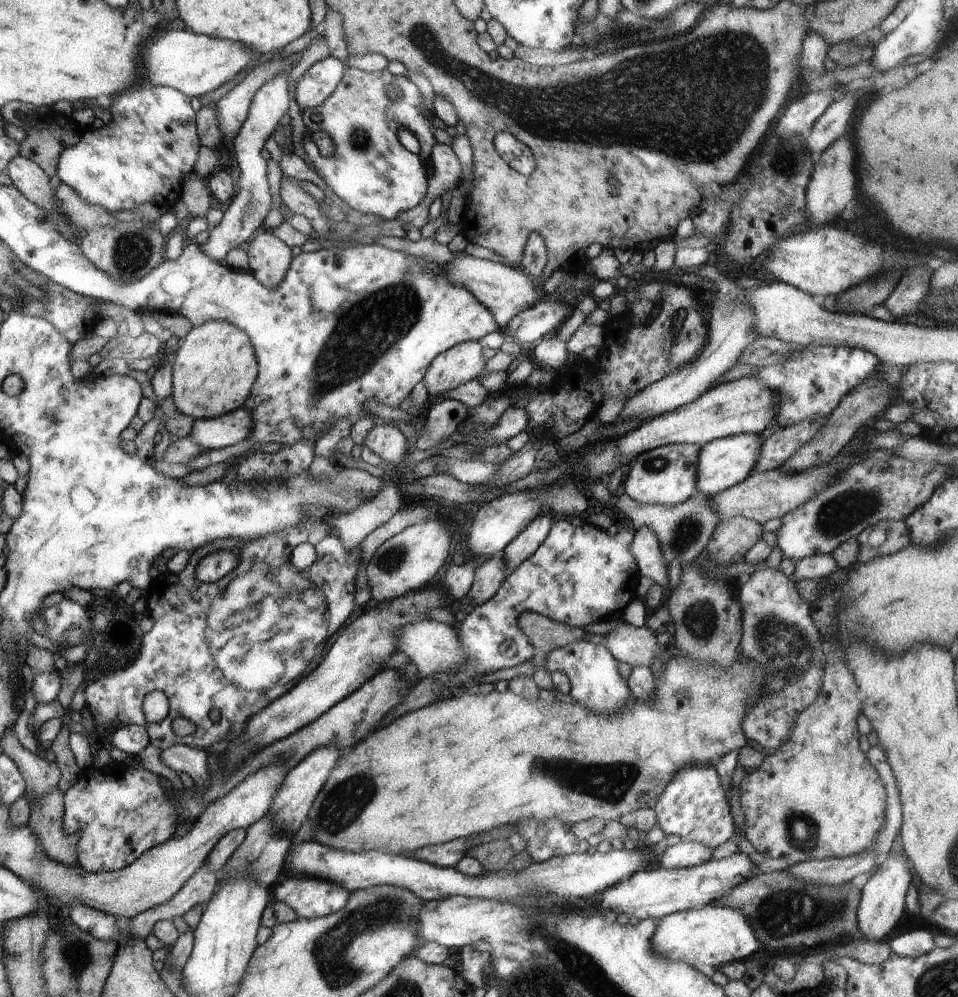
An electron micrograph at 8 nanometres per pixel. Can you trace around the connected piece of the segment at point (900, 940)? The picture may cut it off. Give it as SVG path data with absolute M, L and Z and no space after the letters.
M925 929L910 930L890 938L888 946L893 954L901 957L916 958L930 952L935 947L934 938L932 932Z

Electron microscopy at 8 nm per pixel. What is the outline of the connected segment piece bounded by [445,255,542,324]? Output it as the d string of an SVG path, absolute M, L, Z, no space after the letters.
M470 255L456 257L445 264L447 280L453 285L468 289L500 324L507 323L516 313L526 310L539 300L540 288L536 289L526 273L508 265Z

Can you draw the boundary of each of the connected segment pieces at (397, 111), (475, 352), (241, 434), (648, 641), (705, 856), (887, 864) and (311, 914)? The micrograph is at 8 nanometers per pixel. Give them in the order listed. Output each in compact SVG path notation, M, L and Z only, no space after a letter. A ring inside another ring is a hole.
M346 67L340 84L334 92L322 103L314 108L304 109L302 112L306 132L303 135L303 146L318 175L323 178L330 190L337 194L349 208L358 210L362 214L374 214L379 221L392 220L400 212L408 212L418 206L426 198L428 179L426 178L426 160L431 158L434 145L438 143L434 137L432 119L434 108L429 108L422 100L422 94L416 84L408 77L393 75L388 69L383 71L365 71L356 67ZM398 85L402 97L397 102L391 102L386 96L390 86ZM398 130L409 130L420 143L420 151L414 154L408 151L398 139ZM314 132L327 132L334 143L334 152L330 156L322 156L312 134Z
M478 341L458 343L444 351L431 363L424 375L424 384L431 400L446 390L478 378L484 370L484 364L486 360Z
M242 407L222 416L196 419L188 437L206 451L211 451L246 440L253 426L251 413Z
M618 619L614 631L603 637L612 656L618 662L627 662L632 667L650 667L654 658L660 655L657 635L646 626L636 628Z
M681 840L678 844L664 850L661 865L663 869L668 870L693 867L712 859L712 852L708 845Z
M891 852L880 859L877 868L872 873L861 890L856 911L857 930L866 940L883 941L904 915L904 898L908 887L912 884L912 876L906 858Z
M290 876L273 886L274 898L287 904L300 919L315 919L346 906L350 893L328 881Z

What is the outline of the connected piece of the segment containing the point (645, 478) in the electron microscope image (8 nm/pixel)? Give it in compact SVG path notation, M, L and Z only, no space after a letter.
M678 443L639 454L630 462L622 488L630 498L641 503L677 505L687 501L697 491L696 465L701 448L696 443Z

